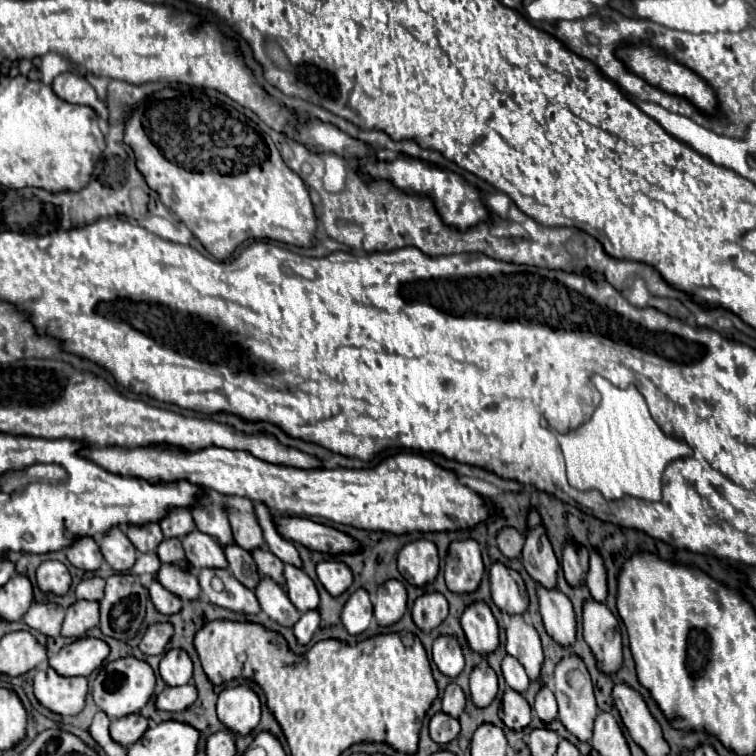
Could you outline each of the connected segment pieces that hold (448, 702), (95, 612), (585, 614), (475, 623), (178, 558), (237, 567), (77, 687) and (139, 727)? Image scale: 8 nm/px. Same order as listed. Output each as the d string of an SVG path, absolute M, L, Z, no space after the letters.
M452 681L446 691L444 691L444 697L442 697L442 711L444 713L450 713L452 717L458 717L464 709L464 703L466 703L466 695L464 691Z
M80 599L66 609L66 619L62 625L64 637L82 637L88 629L96 627L100 621L100 605L98 601Z
M588 599L582 609L584 639L596 655L598 667L606 673L618 671L622 665L622 637L618 619L606 603Z
M484 601L470 603L464 609L460 621L466 639L474 651L488 655L498 647L498 623Z
M172 537L172 539L164 539L158 547L156 547L156 553L160 557L160 561L170 561L170 563L176 563L176 565L186 565L186 557L182 553L182 543L178 537Z
M236 543L226 545L224 555L228 559L228 569L234 573L234 577L242 581L242 585L246 585L248 589L254 589L260 575L258 575L258 567L254 565L252 555Z
M52 667L38 669L34 675L34 695L38 701L54 713L76 715L84 709L88 693L86 677L64 677Z
M132 713L132 715L120 717L120 719L112 719L112 723L110 723L110 735L118 743L128 747L128 745L132 745L134 741L138 741L144 735L148 725L150 725L150 719L146 719L140 713Z

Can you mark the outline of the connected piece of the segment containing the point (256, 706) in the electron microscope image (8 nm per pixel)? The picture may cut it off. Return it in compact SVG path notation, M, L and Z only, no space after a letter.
M246 685L222 689L216 707L218 719L230 731L236 731L240 735L248 735L260 721L260 699Z

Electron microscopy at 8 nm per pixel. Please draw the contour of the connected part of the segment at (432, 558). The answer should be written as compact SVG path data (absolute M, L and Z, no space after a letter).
M418 539L406 543L398 551L398 571L412 585L426 585L434 581L438 573L438 551L428 539Z

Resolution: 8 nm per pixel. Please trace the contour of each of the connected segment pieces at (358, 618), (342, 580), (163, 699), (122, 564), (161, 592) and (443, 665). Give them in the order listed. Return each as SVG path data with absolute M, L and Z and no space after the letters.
M356 589L348 597L340 619L342 619L342 623L344 623L344 627L348 629L350 635L358 635L370 625L370 621L372 621L372 603L370 603L370 595L368 595L366 589Z
M320 561L316 563L316 573L330 595L340 595L352 585L352 573L342 561Z
M186 683L180 687L166 687L156 697L156 707L164 711L184 711L196 701L196 697L198 697L198 691L194 683Z
M120 527L108 529L100 537L100 551L102 551L106 563L118 573L128 571L134 565L136 555L138 555L132 541L126 537L126 533Z
M152 581L150 587L148 587L148 591L150 591L150 597L152 597L152 601L154 601L154 605L156 605L156 609L160 613L172 615L172 613L178 613L182 609L180 597L176 597L168 589L164 589L158 581Z
M440 635L434 641L432 649L432 659L438 665L438 669L448 675L448 677L458 677L458 673L464 669L464 655L462 647L456 637L450 635Z

